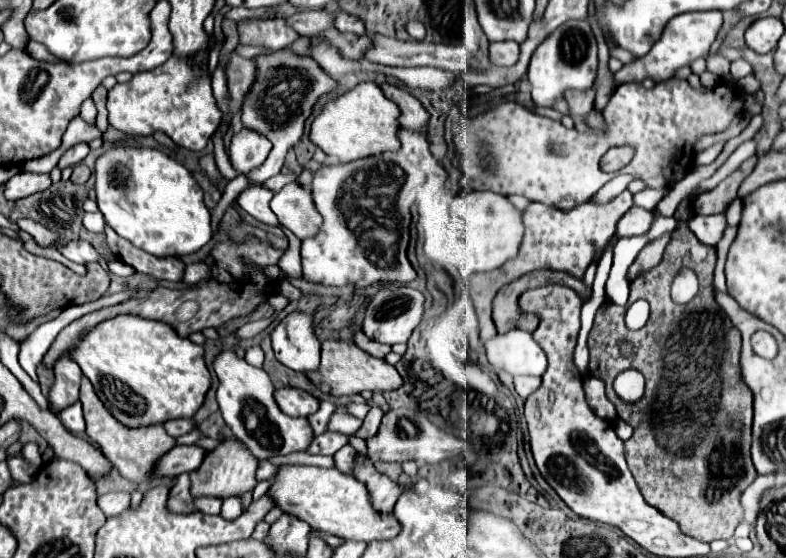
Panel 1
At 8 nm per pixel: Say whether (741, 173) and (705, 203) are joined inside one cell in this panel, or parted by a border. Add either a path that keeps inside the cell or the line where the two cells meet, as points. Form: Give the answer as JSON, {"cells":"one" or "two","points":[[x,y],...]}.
{"cells":"one","points":[[727,196]]}

